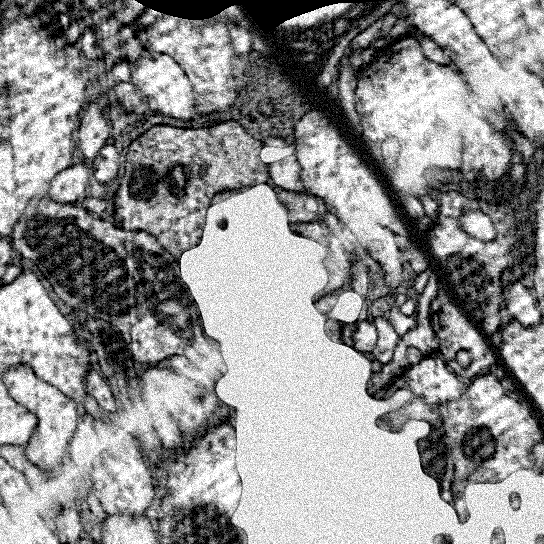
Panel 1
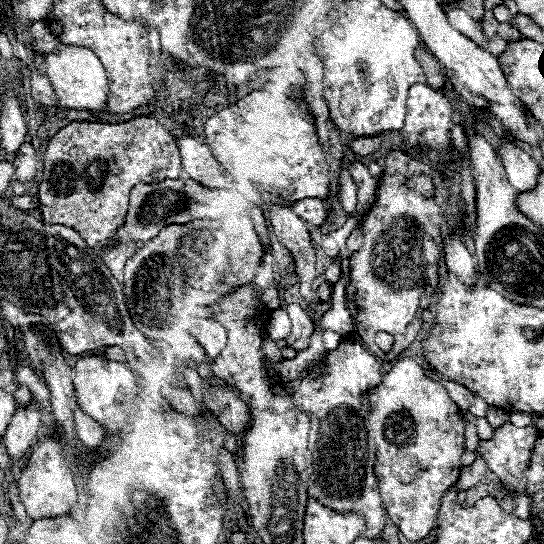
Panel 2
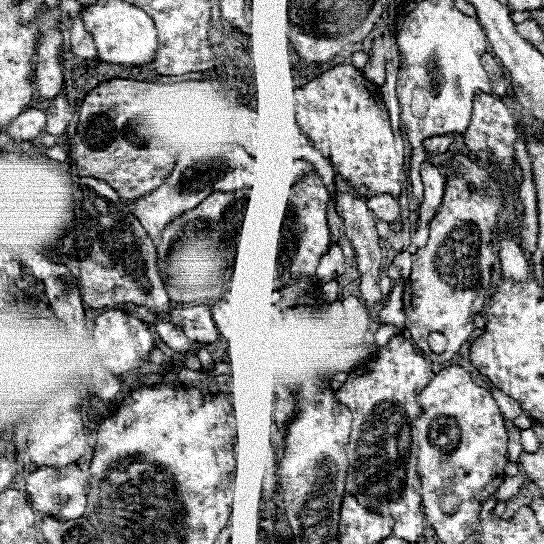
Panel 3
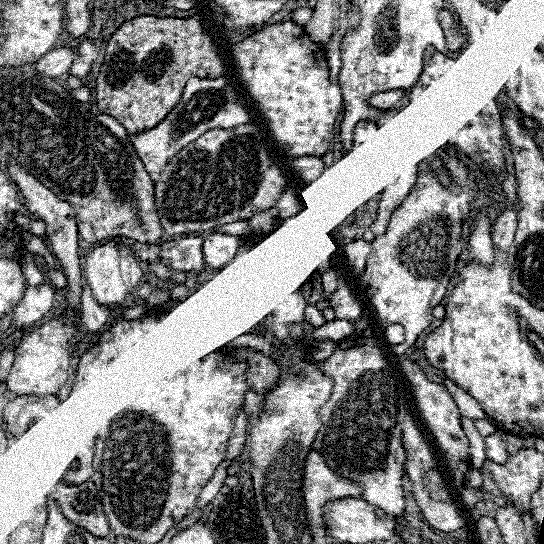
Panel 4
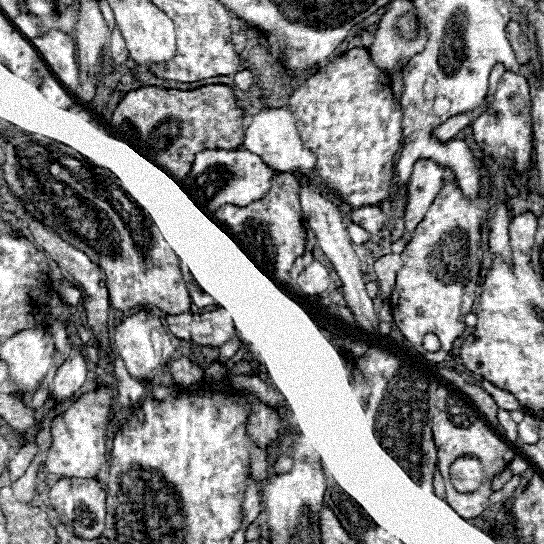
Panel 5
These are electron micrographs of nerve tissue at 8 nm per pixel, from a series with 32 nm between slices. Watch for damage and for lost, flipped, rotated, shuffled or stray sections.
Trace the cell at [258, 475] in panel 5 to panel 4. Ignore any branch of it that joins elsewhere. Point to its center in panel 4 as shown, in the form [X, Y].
[253, 403]

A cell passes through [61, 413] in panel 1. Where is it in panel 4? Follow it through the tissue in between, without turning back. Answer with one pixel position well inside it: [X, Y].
[0, 283]

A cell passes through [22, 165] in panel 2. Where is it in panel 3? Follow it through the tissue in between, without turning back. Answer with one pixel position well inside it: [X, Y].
[59, 115]

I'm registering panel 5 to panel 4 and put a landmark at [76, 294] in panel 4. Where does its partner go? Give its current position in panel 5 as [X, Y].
[108, 369]

